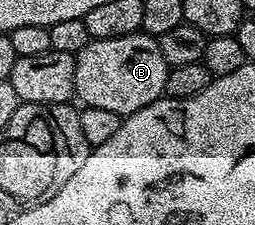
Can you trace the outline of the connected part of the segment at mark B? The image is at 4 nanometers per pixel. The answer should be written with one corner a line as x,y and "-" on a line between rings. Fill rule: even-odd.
133,32
124,38
104,38
91,40
84,50
74,57
74,95
87,108
96,110
112,110
112,114
120,117
131,116
144,106
163,99
166,91
166,79
171,67
164,62
164,54
160,54
157,39
147,36
145,32

